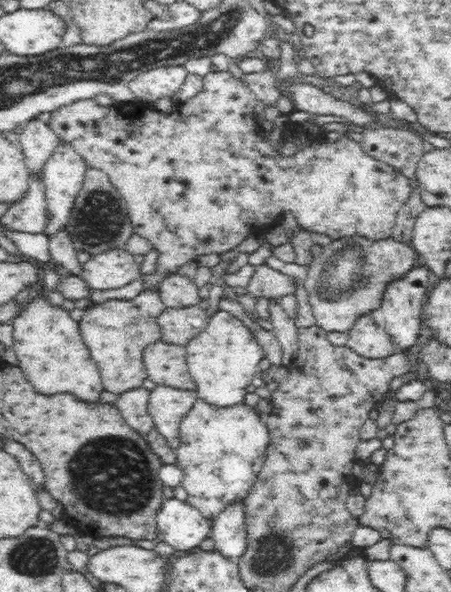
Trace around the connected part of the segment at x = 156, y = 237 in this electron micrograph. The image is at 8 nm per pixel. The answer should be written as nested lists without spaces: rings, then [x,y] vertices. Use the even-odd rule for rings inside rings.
[[[214,69],[210,74],[203,77],[203,89],[197,96],[191,98],[185,104],[179,104],[169,113],[163,113],[151,105],[144,102],[139,102],[137,107],[133,104],[101,104],[97,99],[84,99],[73,102],[69,106],[61,106],[60,109],[51,112],[51,118],[48,124],[51,129],[60,137],[60,142],[67,141],[76,147],[77,152],[87,161],[87,166],[97,167],[105,171],[111,177],[111,182],[115,188],[119,190],[122,200],[125,202],[128,217],[132,224],[132,229],[135,233],[145,237],[151,242],[153,248],[158,250],[158,261],[155,270],[151,274],[142,274],[140,278],[144,284],[148,286],[160,285],[161,281],[169,276],[174,275],[179,267],[190,261],[196,261],[196,258],[203,254],[223,254],[233,250],[235,246],[239,246],[245,238],[251,234],[260,234],[265,232],[271,226],[278,224],[285,211],[295,213],[297,222],[301,228],[309,232],[317,232],[317,234],[326,234],[333,240],[351,235],[361,235],[373,240],[390,238],[392,236],[393,225],[396,223],[397,214],[403,208],[404,204],[411,196],[411,188],[409,181],[398,170],[390,166],[383,165],[382,162],[367,156],[363,152],[361,143],[357,141],[343,139],[335,144],[326,142],[321,139],[321,136],[297,135],[291,136],[293,142],[299,140],[309,140],[310,145],[306,146],[301,152],[297,152],[295,156],[288,160],[288,157],[283,156],[279,152],[281,146],[273,146],[265,136],[264,132],[259,127],[259,123],[255,121],[256,101],[250,90],[240,81],[234,78],[228,71],[220,72]]]

